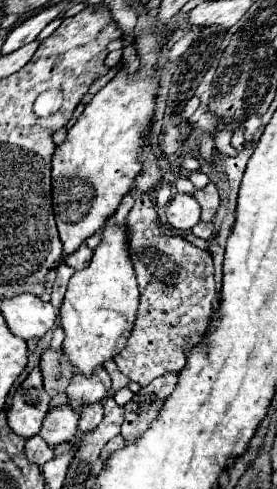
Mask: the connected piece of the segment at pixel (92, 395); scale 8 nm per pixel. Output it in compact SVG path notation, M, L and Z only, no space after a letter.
M101 365L93 369L89 377L85 377L81 371L75 371L71 385L67 389L69 405L79 413L85 403L91 405L91 403L103 401L109 387L111 387L111 377L107 375L107 371Z

